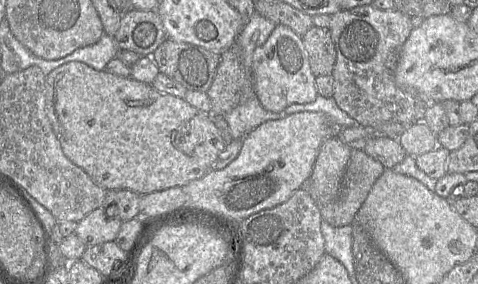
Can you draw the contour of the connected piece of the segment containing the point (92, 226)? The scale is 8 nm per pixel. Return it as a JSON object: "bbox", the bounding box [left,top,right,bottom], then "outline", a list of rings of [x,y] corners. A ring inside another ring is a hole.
{"bbox":[76,207,122,248],"outline":[[[100,207],[78,222],[76,236],[86,248],[112,242],[116,240],[122,223],[120,218],[116,216],[114,219],[113,215],[107,215],[104,208]]]}

